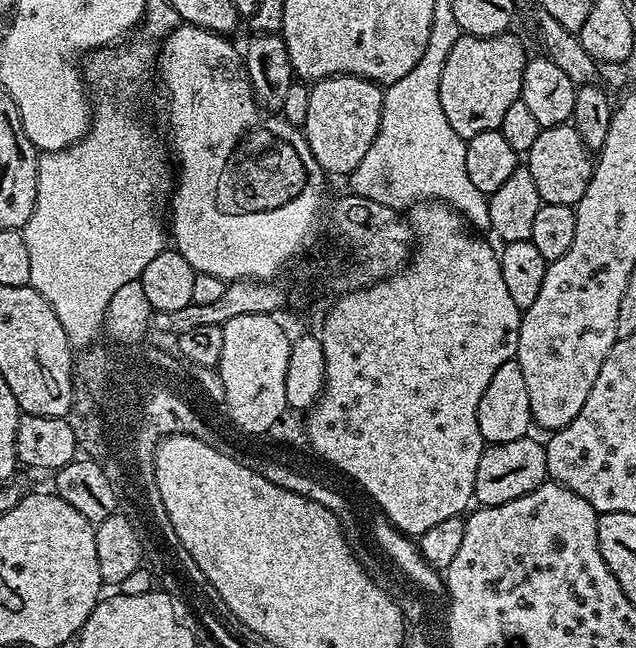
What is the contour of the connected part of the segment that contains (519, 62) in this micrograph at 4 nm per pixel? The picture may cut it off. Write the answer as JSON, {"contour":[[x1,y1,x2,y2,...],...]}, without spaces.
{"contour":[[461,34,458,42,454,42,450,50,450,58,446,58,446,67,442,69,442,82,440,83,440,97,442,110,458,130,458,134,465,138,483,132,495,132,500,127,502,118,510,106,520,99,522,90,522,74,526,70,530,56,524,53,524,44,513,34,503,36,469,36]]}

